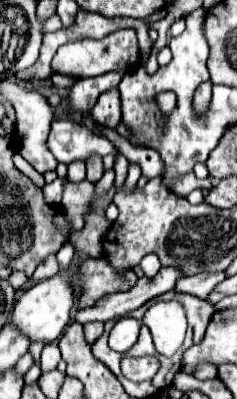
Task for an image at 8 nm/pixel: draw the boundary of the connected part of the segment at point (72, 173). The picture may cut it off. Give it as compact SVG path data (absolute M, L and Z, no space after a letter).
M83 160L71 162L71 164L69 164L69 174L67 174L67 178L69 178L71 182L83 180L83 178L85 178L85 162L83 162Z

